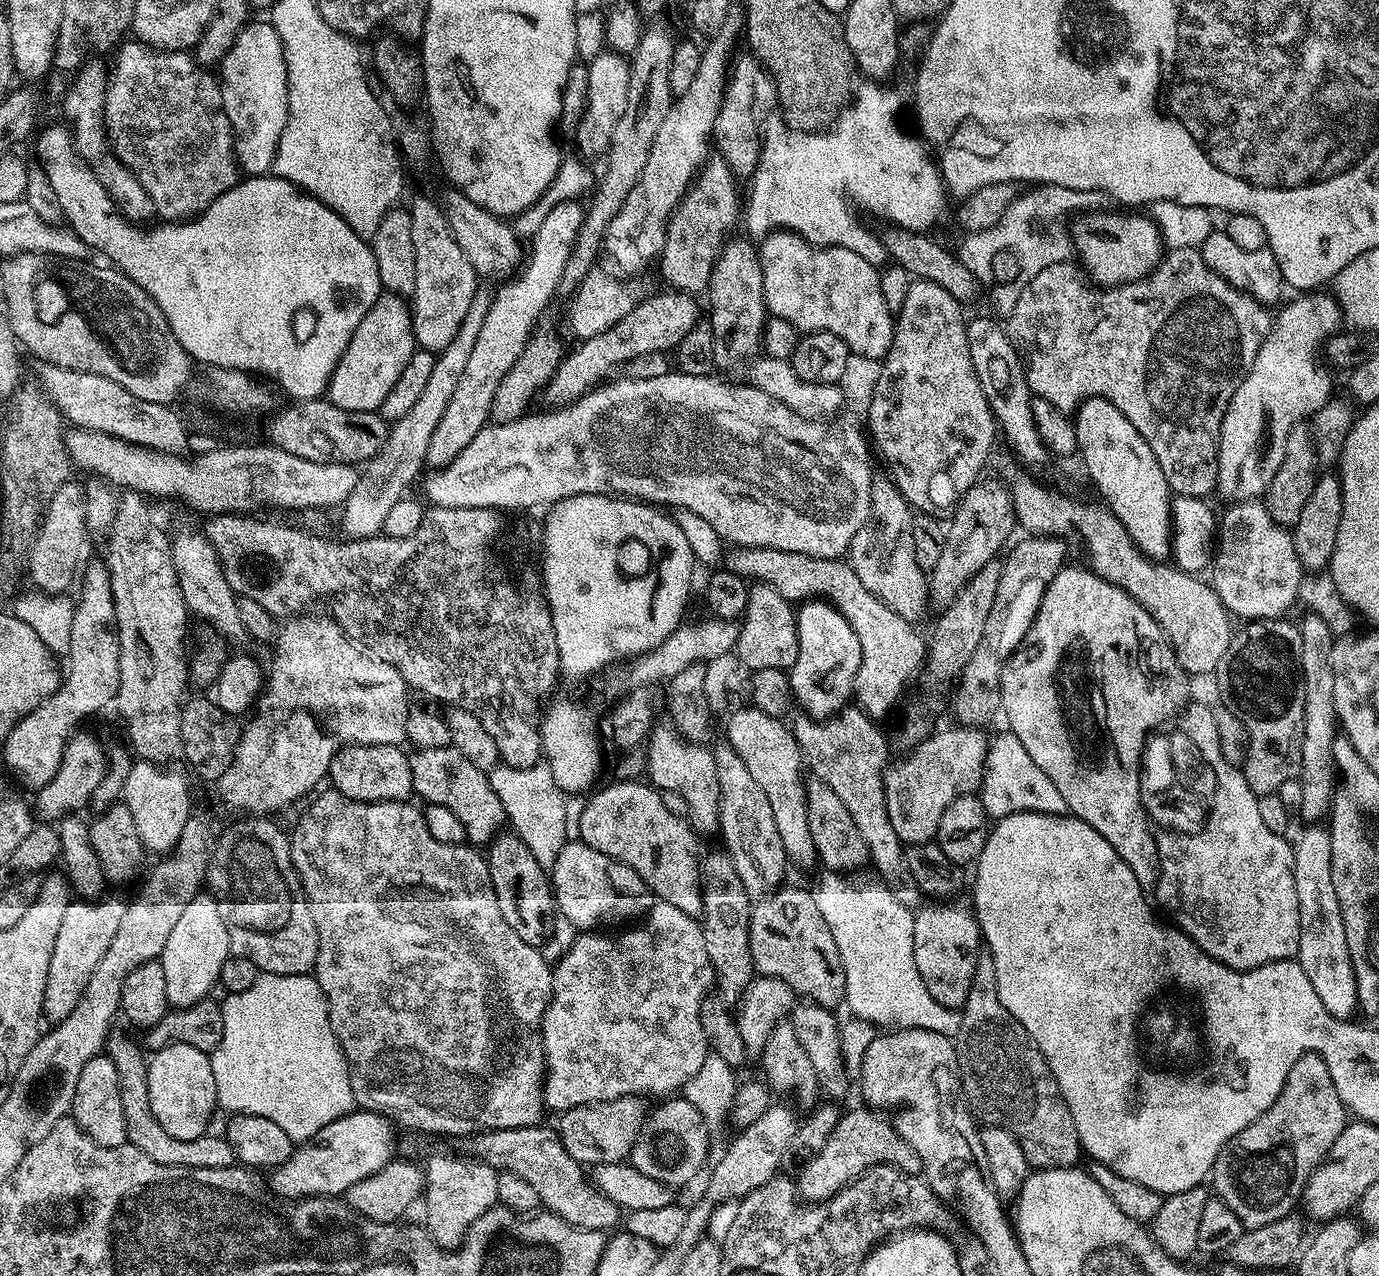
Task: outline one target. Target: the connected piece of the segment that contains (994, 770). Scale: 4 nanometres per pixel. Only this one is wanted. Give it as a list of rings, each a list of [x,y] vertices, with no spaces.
[[[1001,730],[996,737],[991,737],[988,757],[984,763],[984,780],[980,784],[978,795],[982,806],[992,818],[1009,816],[1015,812],[1041,812],[1055,816],[1063,816],[1068,812],[1058,786],[1046,778],[1034,758],[1026,754],[1026,746],[1022,746],[1015,734],[1007,730]]]

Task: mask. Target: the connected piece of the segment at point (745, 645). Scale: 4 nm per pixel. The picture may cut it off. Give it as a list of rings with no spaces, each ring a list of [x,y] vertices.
[[[753,583],[748,589],[748,605],[740,624],[740,637],[736,639],[735,655],[740,655],[748,670],[790,670],[798,658],[796,612],[793,605],[774,586]]]

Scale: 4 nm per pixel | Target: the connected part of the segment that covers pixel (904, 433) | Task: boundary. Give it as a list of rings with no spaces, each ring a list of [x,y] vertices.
[[[913,279],[906,290],[906,298],[902,302],[900,311],[895,313],[896,337],[892,340],[890,350],[885,354],[882,363],[879,365],[880,373],[876,376],[876,385],[872,388],[872,401],[868,404],[868,428],[867,435],[870,437],[871,447],[875,455],[884,459],[887,475],[896,484],[896,489],[904,495],[906,502],[912,505],[913,509],[924,514],[941,514],[955,509],[960,499],[970,490],[970,486],[981,479],[984,463],[992,452],[992,443],[998,440],[998,425],[992,416],[988,405],[986,394],[982,394],[982,382],[978,382],[978,374],[974,374],[974,362],[970,362],[970,346],[966,346],[966,315],[965,309],[960,301],[954,298],[954,294],[942,290],[938,282],[929,280]]]

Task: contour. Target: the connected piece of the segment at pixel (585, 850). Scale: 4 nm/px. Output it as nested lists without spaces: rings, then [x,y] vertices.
[[[579,838],[569,839],[558,851],[557,860],[550,869],[550,881],[559,915],[567,918],[577,930],[596,930],[601,926],[612,926],[608,924],[614,923],[616,916],[643,917],[654,903],[652,891],[646,886],[646,882],[642,882],[638,874],[634,874],[634,870],[630,870],[630,866],[594,850]]]

